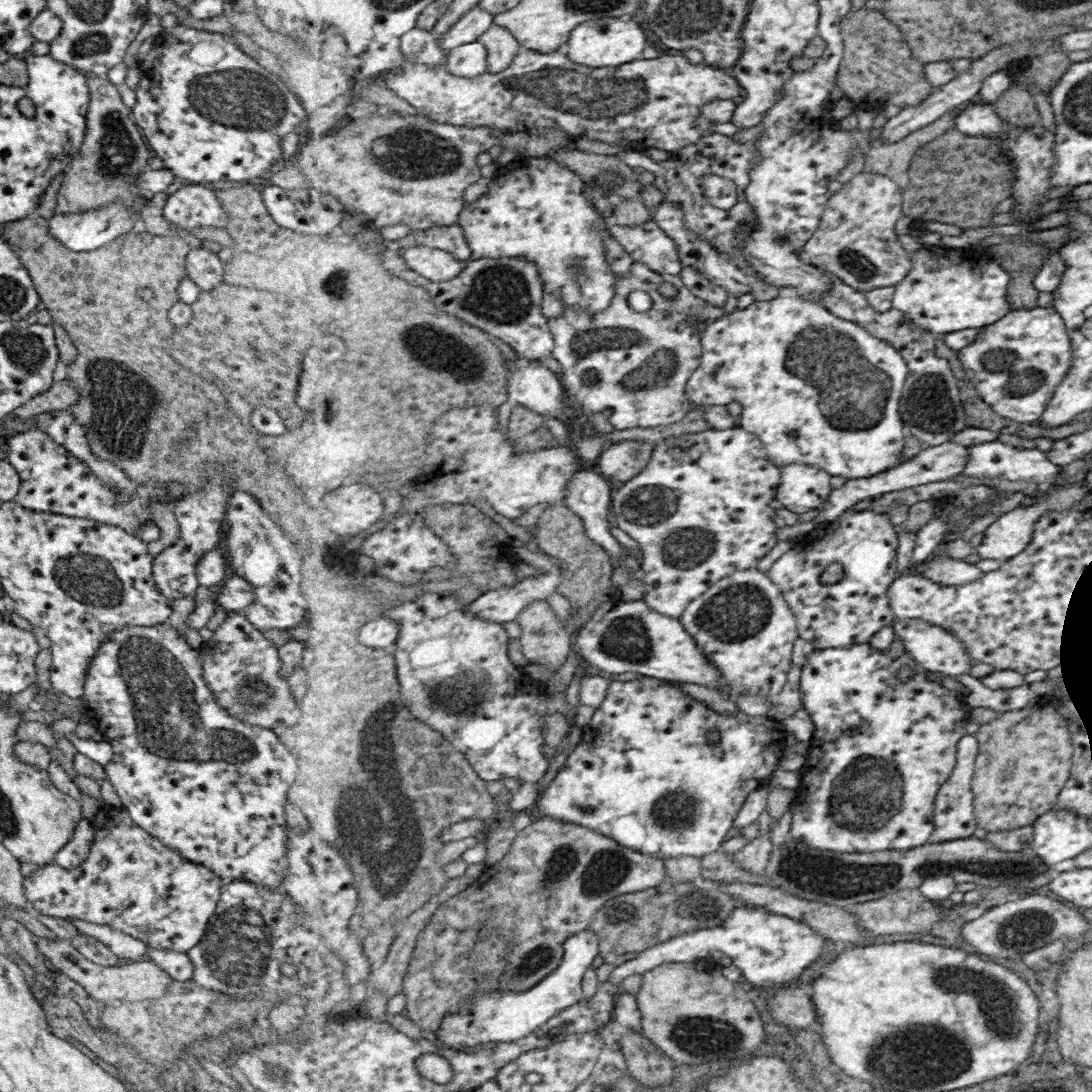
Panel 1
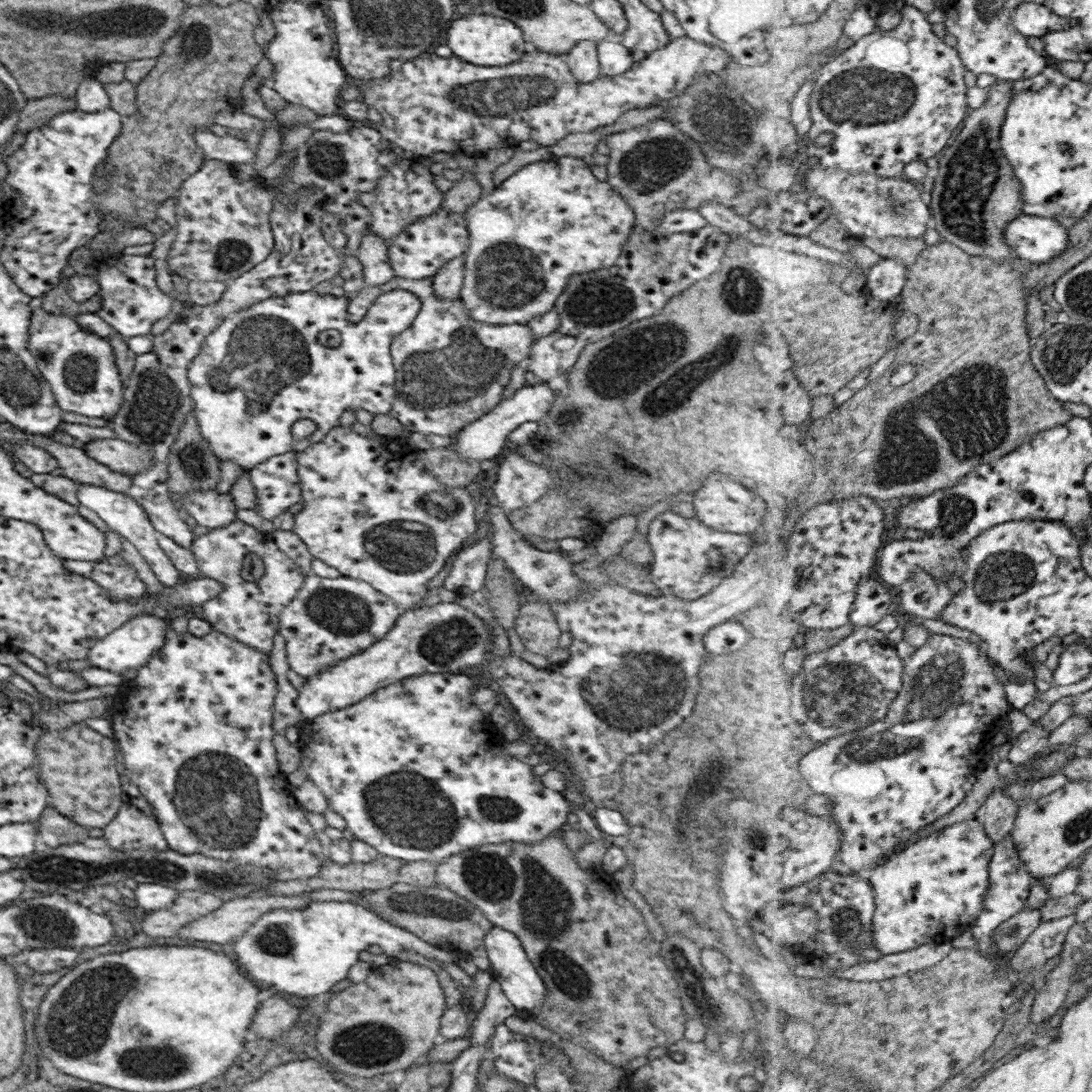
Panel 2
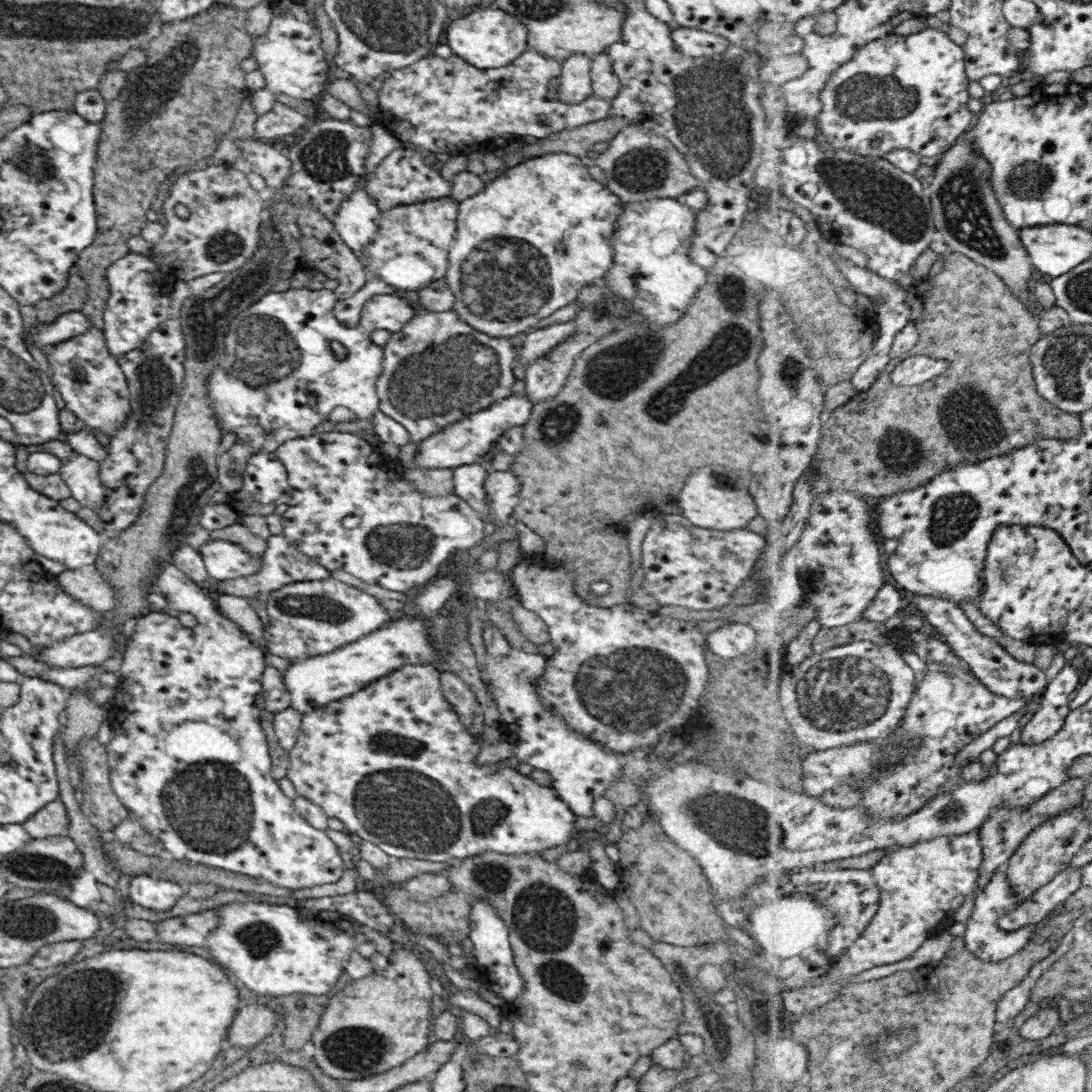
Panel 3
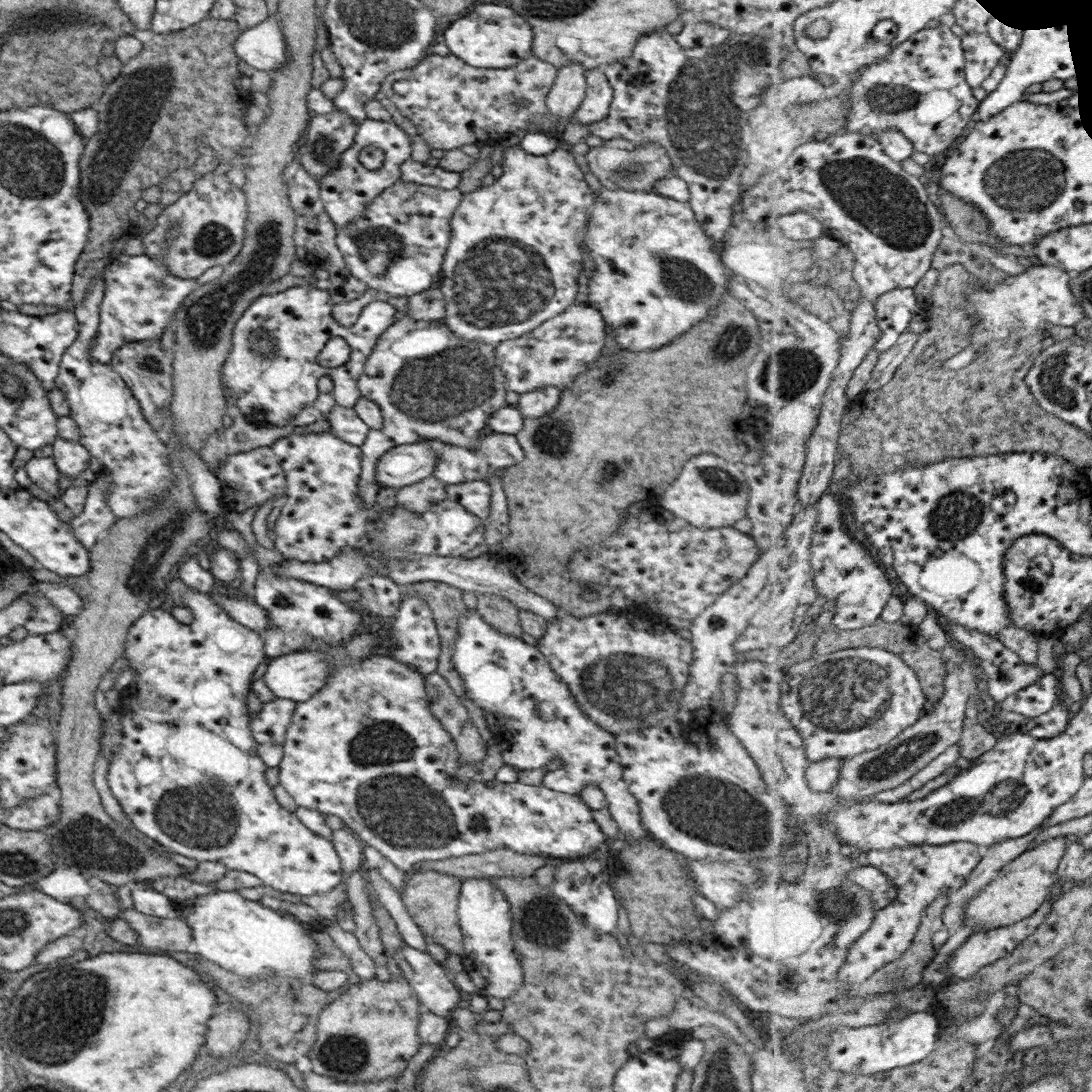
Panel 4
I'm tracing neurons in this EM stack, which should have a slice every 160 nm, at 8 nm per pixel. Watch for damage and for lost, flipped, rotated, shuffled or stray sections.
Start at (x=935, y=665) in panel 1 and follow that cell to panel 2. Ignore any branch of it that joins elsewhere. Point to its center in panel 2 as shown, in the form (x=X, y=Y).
(x=137, y=639)

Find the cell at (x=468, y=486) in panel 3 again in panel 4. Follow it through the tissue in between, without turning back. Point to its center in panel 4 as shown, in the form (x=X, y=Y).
(x=453, y=464)

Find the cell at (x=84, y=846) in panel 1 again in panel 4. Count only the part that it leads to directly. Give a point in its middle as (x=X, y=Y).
(x=981, y=949)

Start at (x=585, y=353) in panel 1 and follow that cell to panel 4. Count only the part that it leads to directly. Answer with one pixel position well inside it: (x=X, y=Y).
(x=429, y=386)

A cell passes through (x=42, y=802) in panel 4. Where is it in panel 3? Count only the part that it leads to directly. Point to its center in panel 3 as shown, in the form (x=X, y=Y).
(x=50, y=821)

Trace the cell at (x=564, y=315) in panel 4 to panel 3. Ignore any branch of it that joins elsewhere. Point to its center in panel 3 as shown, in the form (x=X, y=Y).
(x=536, y=344)

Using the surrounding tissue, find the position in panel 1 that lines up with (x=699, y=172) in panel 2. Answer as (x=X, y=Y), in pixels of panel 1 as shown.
(x=392, y=172)

